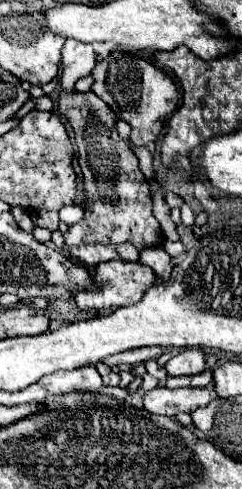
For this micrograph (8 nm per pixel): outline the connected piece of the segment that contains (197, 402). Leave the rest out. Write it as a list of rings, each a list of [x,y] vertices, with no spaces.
[[[213,384],[205,388],[177,388],[177,390],[155,388],[143,396],[143,406],[151,414],[163,414],[173,418],[179,412],[193,412],[197,408],[203,408],[213,400],[217,400],[217,390]]]

